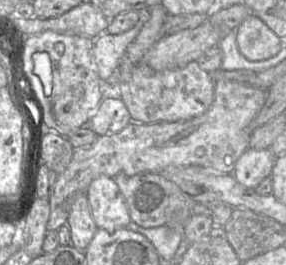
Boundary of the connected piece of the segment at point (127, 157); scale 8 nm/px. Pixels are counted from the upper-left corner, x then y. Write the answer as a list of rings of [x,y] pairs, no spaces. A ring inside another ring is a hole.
[[[232,80],[215,81],[214,101],[209,109],[201,116],[186,121],[170,123],[143,124],[132,121],[121,131],[113,134],[97,136],[89,146],[75,149],[71,162],[67,168],[57,176],[55,190],[49,199],[50,217],[47,231],[58,231],[68,222],[75,200],[86,194],[90,183],[100,175],[114,177],[118,174],[133,176],[139,173],[160,173],[169,165],[201,166],[224,174],[232,174],[238,158],[248,149],[251,135],[249,124],[261,110],[266,100],[267,90],[238,83]]]

